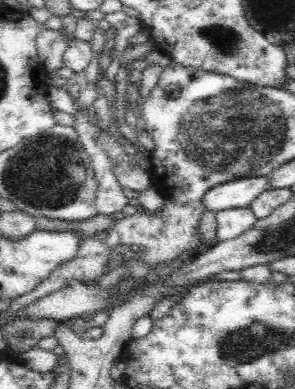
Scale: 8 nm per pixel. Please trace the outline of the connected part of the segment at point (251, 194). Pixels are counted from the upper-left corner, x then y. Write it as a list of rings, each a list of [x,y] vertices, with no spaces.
[[[266,176],[241,178],[210,189],[203,198],[205,210],[217,212],[230,208],[245,208],[262,193],[270,190]]]

